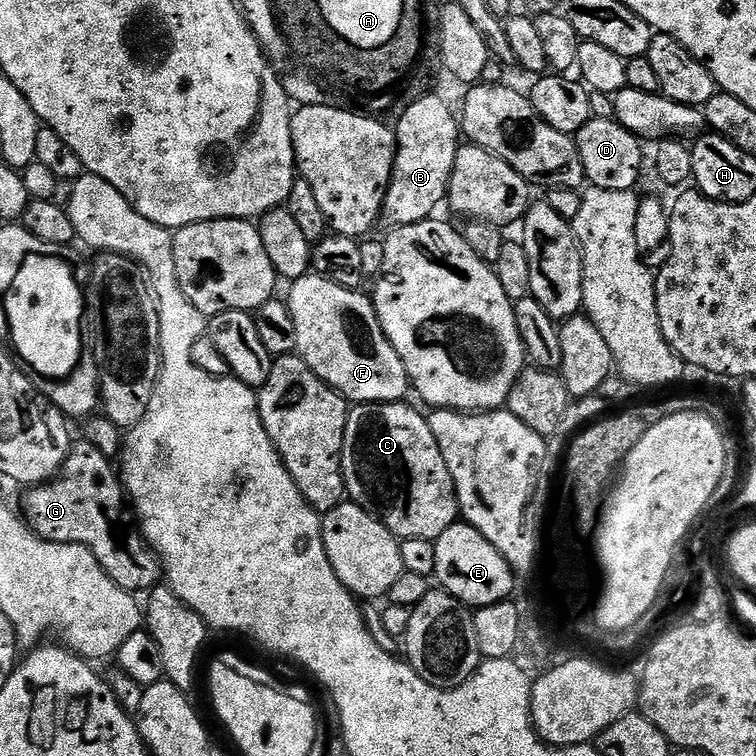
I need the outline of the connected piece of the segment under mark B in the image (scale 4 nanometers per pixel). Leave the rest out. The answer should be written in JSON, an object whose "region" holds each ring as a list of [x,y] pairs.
{"region":[[[430,94],[418,97],[401,114],[400,121],[394,124],[394,131],[396,157],[386,190],[382,220],[392,228],[401,228],[429,219],[435,208],[445,201],[454,158],[462,147],[462,129],[453,105],[437,94]]]}

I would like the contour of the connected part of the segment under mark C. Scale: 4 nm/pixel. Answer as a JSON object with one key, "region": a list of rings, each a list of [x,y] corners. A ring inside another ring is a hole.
{"region":[[[408,402],[394,404],[356,404],[348,413],[346,434],[342,442],[342,470],[344,487],[351,503],[365,508],[378,517],[400,540],[426,538],[437,540],[460,516],[460,503],[456,501],[454,478],[442,450],[422,411],[411,408]]]}

